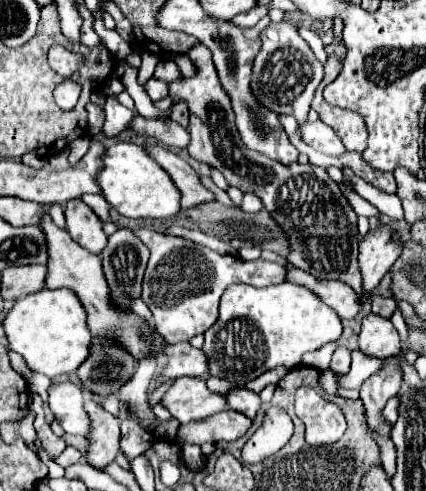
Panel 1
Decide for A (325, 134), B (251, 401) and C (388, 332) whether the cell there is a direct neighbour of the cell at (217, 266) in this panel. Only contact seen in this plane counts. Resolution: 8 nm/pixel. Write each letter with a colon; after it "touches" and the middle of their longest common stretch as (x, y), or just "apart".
A: apart
B: apart
C: apart

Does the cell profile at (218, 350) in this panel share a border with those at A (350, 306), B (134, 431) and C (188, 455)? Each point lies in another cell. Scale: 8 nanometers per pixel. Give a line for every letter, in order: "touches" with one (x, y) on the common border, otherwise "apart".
A: touches (317, 295)
B: apart
C: apart

